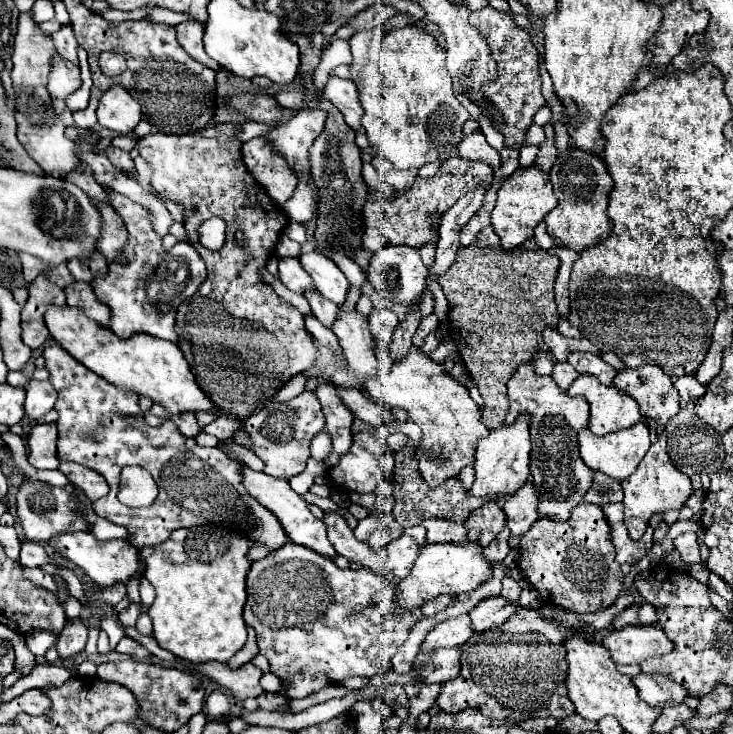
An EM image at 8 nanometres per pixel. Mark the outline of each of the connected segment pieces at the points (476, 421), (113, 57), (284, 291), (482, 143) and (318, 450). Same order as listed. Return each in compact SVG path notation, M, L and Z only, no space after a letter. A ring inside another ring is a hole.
M412 347L402 361L394 361L388 373L378 375L366 385L370 397L384 407L400 407L422 429L420 445L416 447L418 471L430 489L474 463L474 453L480 437L486 437L488 427L480 423L480 409L472 401L468 389L452 379L440 363L434 363L426 353Z
M110 51L102 52L99 65L105 75L114 77L126 69L126 57L118 55L118 53L110 53Z
M266 267L260 269L260 275L265 283L268 283L272 289L285 301L292 304L303 316L314 316L307 300L303 295L294 293L286 288L278 279L274 278Z
M474 131L472 135L464 137L458 145L458 151L462 157L466 157L470 161L486 161L492 169L500 167L500 155L494 147L488 145L482 131Z
M318 433L318 435L314 437L312 445L310 445L310 451L312 451L312 457L314 457L316 461L324 461L324 457L328 457L330 451L332 451L332 441L330 441L330 437L328 437L326 433Z

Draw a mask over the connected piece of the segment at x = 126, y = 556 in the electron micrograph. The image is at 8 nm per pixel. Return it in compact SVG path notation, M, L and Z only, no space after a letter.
M80 531L80 533L62 533L54 539L50 539L50 545L58 553L62 553L68 561L72 561L80 569L84 569L84 573L100 587L112 587L116 583L126 585L128 579L144 573L144 565L140 561L140 551L134 549L134 545L130 545L128 541L120 541L120 539L100 541L92 533Z

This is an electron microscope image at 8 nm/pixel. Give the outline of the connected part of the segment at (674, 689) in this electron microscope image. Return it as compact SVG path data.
M638 673L634 679L634 685L638 689L638 695L648 705L664 705L664 701L674 699L682 703L686 699L686 689L678 685L674 679L664 677L660 673Z

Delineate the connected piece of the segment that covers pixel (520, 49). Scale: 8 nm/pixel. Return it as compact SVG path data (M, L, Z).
M486 7L482 11L472 11L470 23L484 35L486 43L492 49L492 57L498 63L498 79L492 81L490 85L486 84L484 89L486 97L492 101L496 109L502 111L506 119L506 125L498 123L494 125L502 131L508 147L522 145L528 127L532 125L534 113L544 105L544 97L540 93L542 79L538 75L538 49L534 47L530 35L522 27L518 27L512 21L512 15L506 11L496 11L492 7Z

